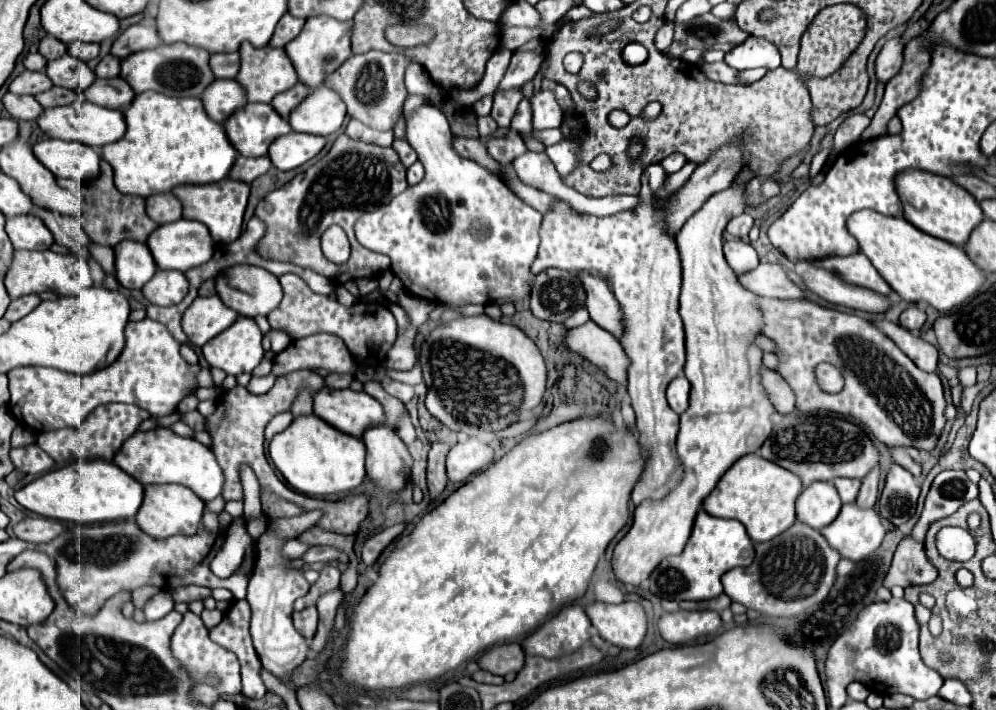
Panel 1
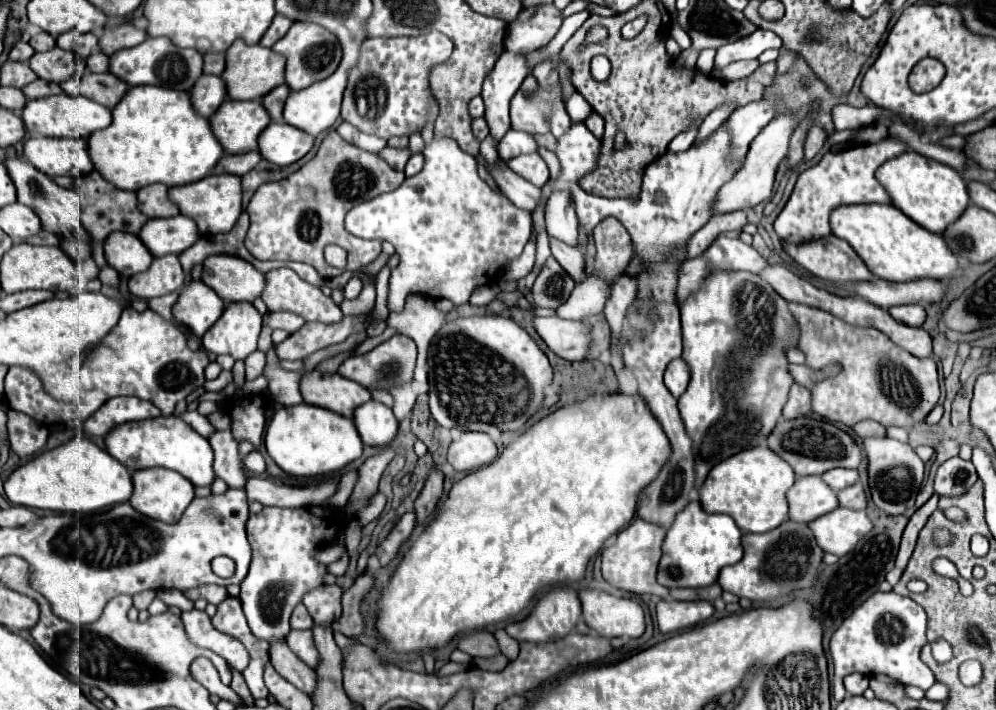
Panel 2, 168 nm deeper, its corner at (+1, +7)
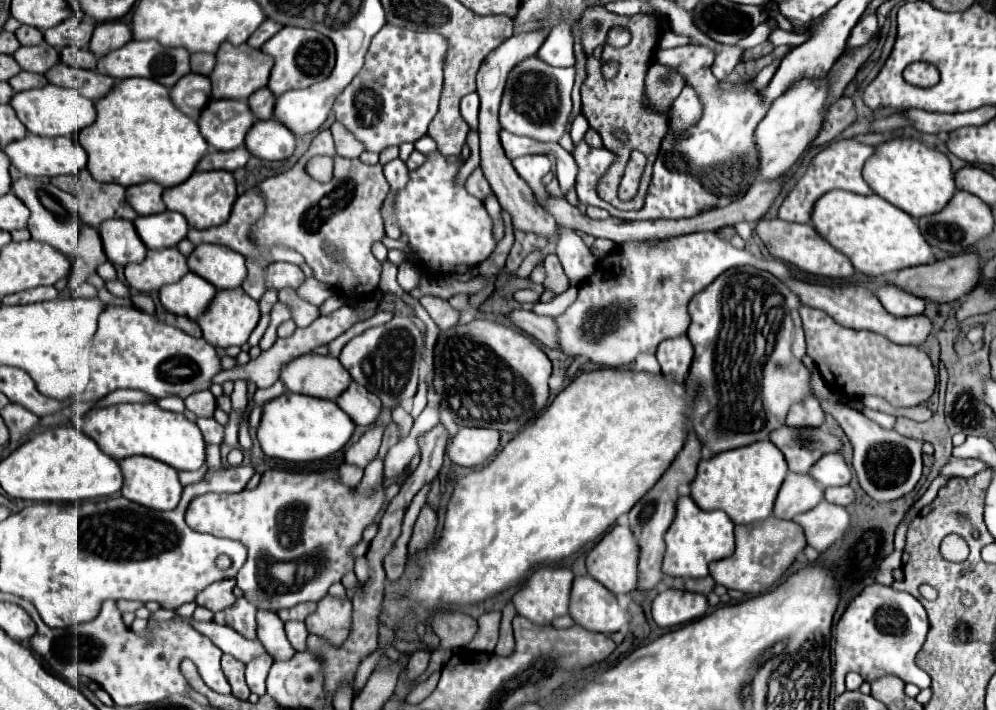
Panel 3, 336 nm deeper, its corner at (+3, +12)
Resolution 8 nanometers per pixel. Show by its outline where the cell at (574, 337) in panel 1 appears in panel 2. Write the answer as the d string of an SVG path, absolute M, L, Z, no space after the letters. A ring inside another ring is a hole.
M536 317L534 327L544 343L562 359L582 361L588 357L592 337L590 327L582 321L568 321L560 317Z

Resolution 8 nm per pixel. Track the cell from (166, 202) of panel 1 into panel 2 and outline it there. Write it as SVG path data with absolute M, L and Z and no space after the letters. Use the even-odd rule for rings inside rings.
M154 183L138 191L138 209L146 217L174 217L180 213L178 205L168 199L168 187Z

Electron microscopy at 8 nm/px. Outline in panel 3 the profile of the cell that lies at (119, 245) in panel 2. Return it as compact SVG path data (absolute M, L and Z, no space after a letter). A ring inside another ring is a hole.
M104 220L98 228L104 252L112 264L130 264L140 262L146 256L146 246L136 234L136 228L130 220Z

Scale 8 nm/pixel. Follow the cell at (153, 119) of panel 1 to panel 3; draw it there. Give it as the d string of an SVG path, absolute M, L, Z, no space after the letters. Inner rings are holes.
M120 80L94 106L94 124L80 130L76 138L88 154L88 172L96 182L116 182L128 188L152 180L164 188L172 188L188 180L208 150L196 120L176 110L168 88L156 84L156 80Z

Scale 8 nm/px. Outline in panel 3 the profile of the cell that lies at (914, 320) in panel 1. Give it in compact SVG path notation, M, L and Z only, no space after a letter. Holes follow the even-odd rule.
M884 284L884 286L876 288L874 294L882 302L882 306L894 316L922 314L924 306L926 306L926 300L920 300L918 296L912 296L910 292L904 292L902 288L896 288L892 284Z

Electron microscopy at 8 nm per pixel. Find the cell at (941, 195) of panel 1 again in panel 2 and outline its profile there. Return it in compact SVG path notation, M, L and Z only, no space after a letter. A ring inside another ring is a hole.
M906 151L900 157L886 161L886 165L882 165L876 175L884 189L890 193L892 205L932 233L944 233L944 229L952 225L970 205L962 175L948 165L922 157L916 151Z

